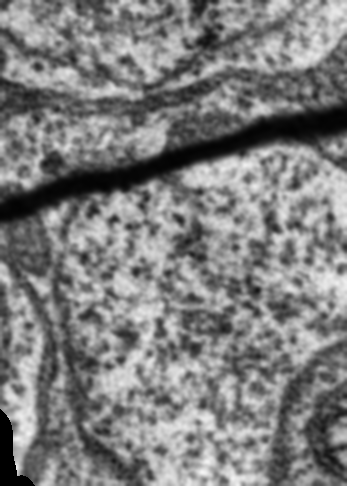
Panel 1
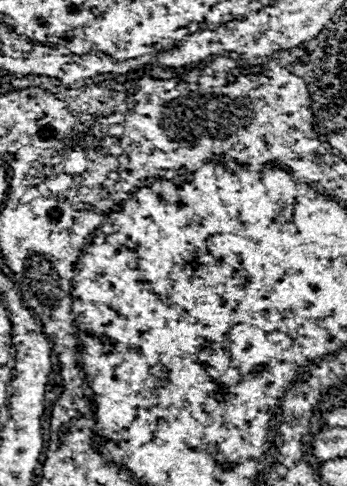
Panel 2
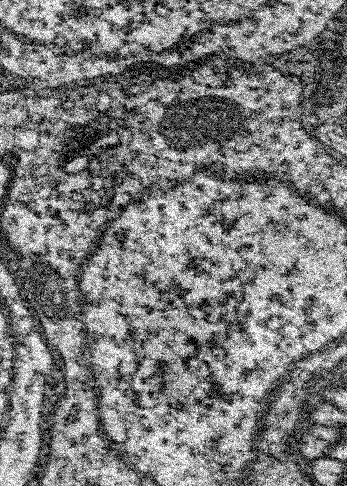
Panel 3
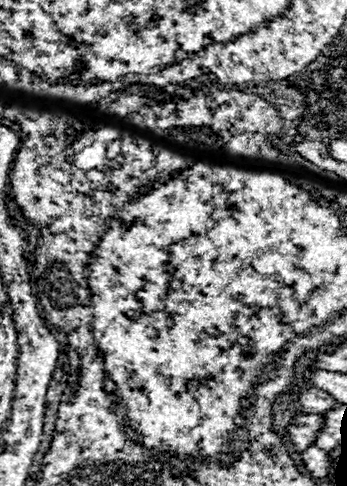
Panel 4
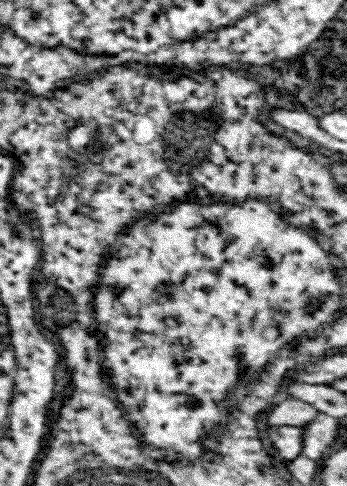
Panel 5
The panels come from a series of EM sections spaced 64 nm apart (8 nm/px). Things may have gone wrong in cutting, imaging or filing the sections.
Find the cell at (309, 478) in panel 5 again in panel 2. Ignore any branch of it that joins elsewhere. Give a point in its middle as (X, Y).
(344, 474)

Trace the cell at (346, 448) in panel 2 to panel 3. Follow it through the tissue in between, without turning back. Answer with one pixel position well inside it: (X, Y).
(317, 439)

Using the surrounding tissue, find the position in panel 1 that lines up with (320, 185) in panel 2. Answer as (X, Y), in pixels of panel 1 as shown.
(309, 146)

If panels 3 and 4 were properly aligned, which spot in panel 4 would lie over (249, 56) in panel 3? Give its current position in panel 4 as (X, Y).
(245, 76)

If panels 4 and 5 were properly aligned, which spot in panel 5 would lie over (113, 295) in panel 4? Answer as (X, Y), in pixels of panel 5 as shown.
(110, 311)

